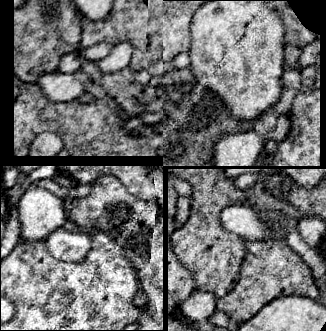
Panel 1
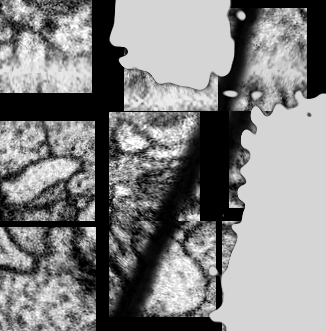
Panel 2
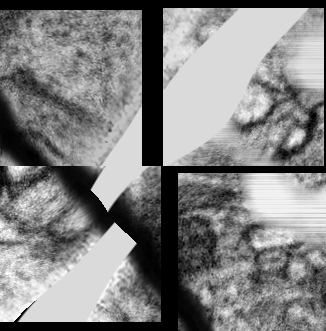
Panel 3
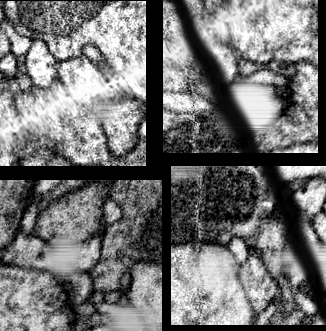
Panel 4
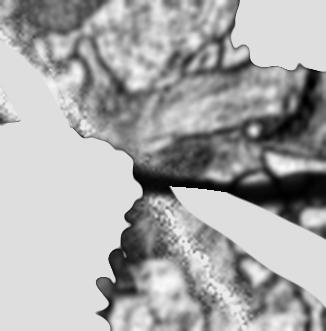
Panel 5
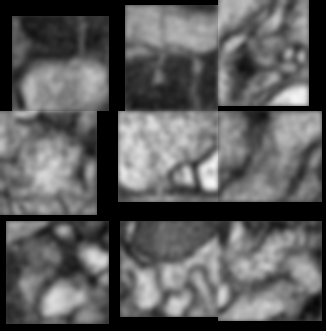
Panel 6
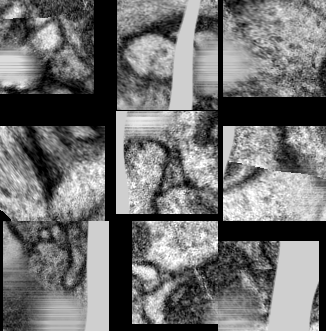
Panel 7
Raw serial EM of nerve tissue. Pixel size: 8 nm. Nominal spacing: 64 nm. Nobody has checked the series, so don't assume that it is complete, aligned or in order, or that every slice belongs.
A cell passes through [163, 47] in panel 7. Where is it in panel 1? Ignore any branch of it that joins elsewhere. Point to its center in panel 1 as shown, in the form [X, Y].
[41, 213]

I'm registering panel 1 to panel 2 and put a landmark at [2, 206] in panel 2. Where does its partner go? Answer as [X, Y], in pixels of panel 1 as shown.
[322, 225]

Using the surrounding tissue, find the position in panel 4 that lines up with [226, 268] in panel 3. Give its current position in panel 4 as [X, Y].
[259, 220]

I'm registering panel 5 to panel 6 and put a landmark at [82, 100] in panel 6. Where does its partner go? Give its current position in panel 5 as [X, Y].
[157, 310]

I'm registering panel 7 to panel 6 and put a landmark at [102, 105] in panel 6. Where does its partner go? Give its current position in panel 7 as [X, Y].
[144, 242]

